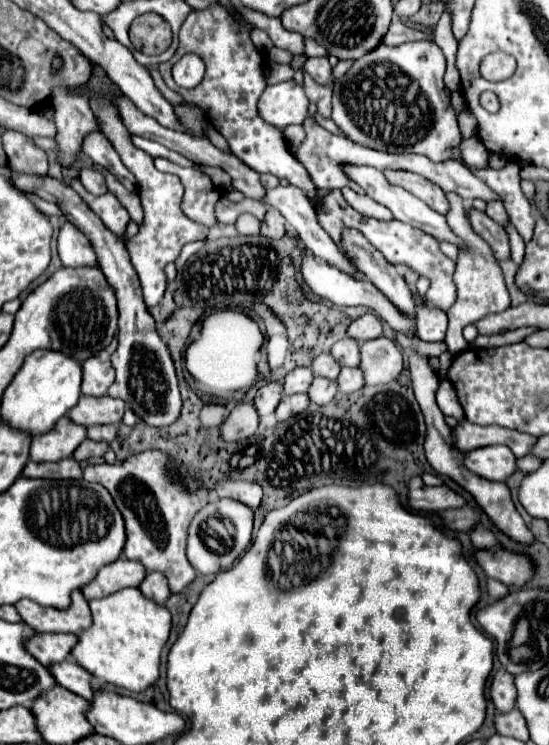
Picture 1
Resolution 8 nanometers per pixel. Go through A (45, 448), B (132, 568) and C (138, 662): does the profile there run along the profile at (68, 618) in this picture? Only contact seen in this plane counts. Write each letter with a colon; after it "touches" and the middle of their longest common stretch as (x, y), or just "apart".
A: apart
B: touches (83, 595)
C: touches (91, 618)

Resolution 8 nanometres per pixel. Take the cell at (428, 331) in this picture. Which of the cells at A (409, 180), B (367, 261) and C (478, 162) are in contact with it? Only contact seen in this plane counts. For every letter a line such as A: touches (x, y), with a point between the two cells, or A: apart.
A: apart
B: touches (415, 309)
C: apart

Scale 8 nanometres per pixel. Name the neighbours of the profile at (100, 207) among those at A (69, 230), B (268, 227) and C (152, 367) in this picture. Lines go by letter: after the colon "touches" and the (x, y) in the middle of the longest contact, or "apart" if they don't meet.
A: apart
B: apart
C: touches (94, 212)

